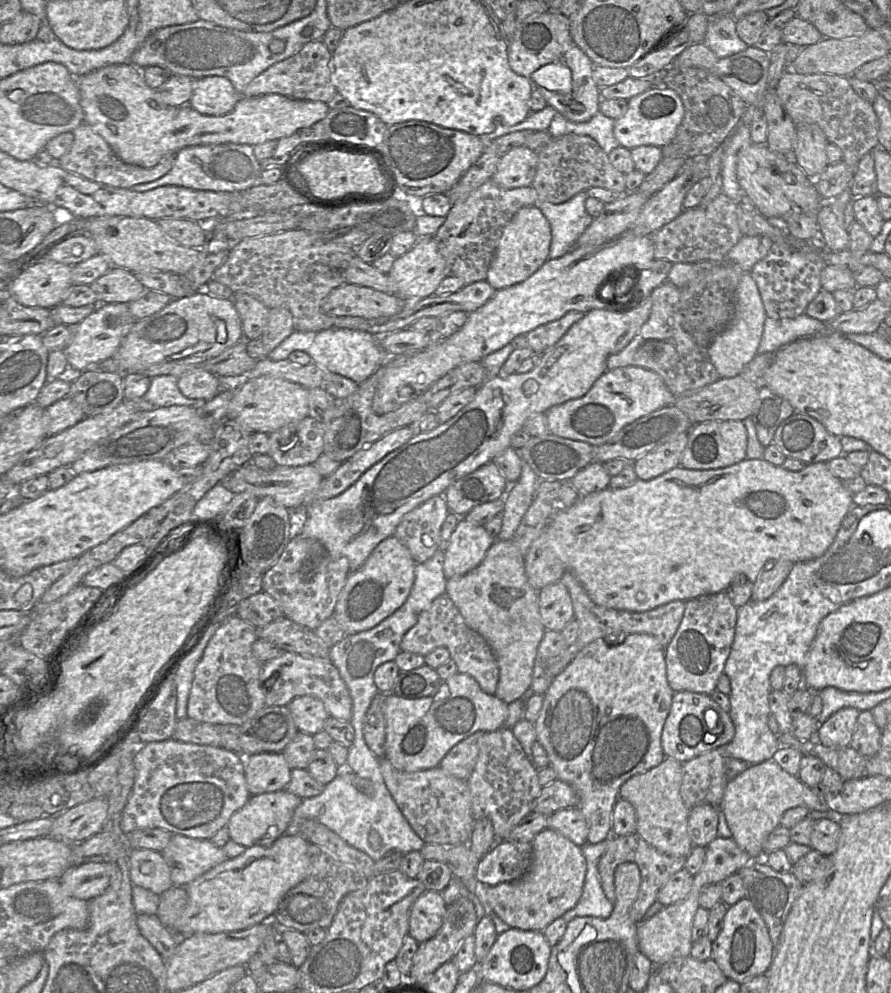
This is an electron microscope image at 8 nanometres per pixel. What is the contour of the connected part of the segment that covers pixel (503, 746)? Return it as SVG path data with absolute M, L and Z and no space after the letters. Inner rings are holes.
M507 727L486 732L480 737L478 759L473 772L466 781L471 793L472 816L475 821L482 818L491 820L496 842L508 840L512 830L532 812L533 803L543 788L539 783L538 769L534 763L531 763L512 730Z

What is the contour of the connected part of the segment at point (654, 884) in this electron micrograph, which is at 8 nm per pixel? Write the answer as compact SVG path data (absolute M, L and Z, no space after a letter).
M637 833L627 836L611 835L606 840L608 844L598 865L602 889L606 897L614 904L616 900L615 872L617 867L625 862L636 863L640 869L641 884L631 910L631 919L635 923L640 923L644 919L646 911L657 901L657 894L663 885L672 875L684 869L687 857L672 857L663 854L649 845Z

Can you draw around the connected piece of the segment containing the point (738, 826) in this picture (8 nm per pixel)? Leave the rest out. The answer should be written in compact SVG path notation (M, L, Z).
M773 760L752 764L747 770L730 780L724 791L719 810L723 811L732 839L745 851L752 861L762 859L763 844L769 834L778 826L783 814L798 806L805 806L810 811L826 811L819 789L803 784L797 776L784 771Z

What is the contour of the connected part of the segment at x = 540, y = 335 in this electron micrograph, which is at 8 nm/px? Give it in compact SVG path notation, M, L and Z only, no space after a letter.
M572 310L555 321L533 329L527 333L528 347L535 354L542 354L554 346L583 315L580 311Z

